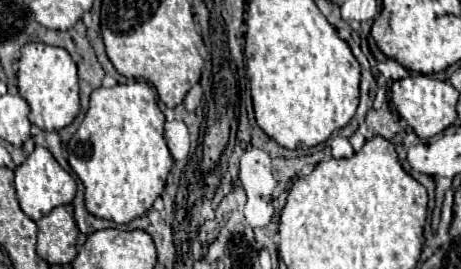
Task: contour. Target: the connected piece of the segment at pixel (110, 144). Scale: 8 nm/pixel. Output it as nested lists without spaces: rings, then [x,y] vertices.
[[[127,82],[113,88],[101,86],[91,94],[89,110],[67,144],[67,162],[85,186],[85,206],[89,214],[115,224],[127,224],[153,206],[155,198],[161,196],[173,166],[171,152],[163,138],[163,124],[165,116],[157,106],[155,88],[149,82]]]

